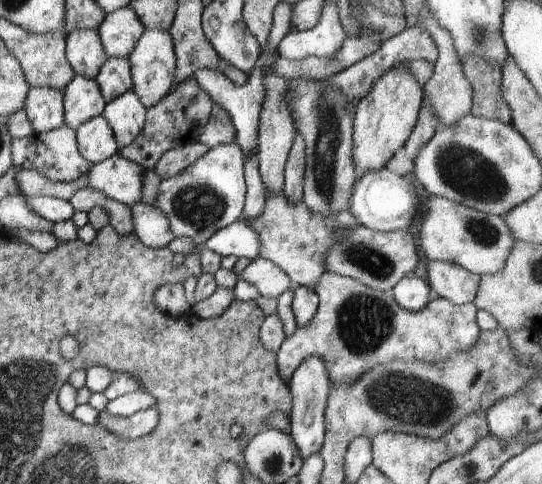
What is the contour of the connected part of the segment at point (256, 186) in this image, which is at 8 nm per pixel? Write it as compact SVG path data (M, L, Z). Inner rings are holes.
M256 152L245 156L243 172L247 192L245 193L245 206L243 217L246 220L256 219L265 206L266 187L259 172L259 159Z

